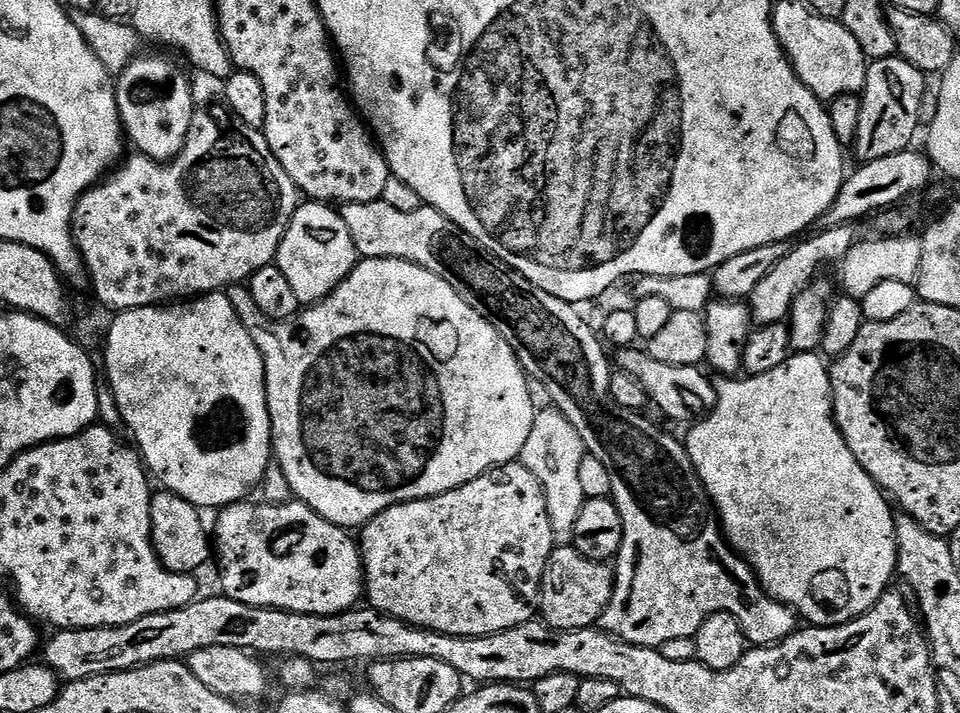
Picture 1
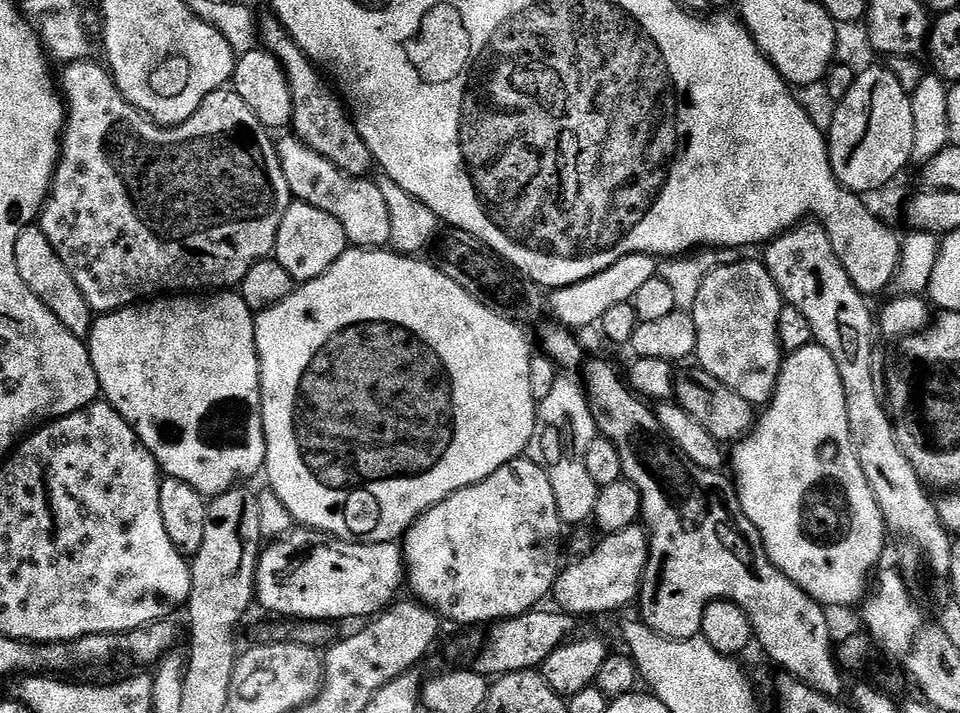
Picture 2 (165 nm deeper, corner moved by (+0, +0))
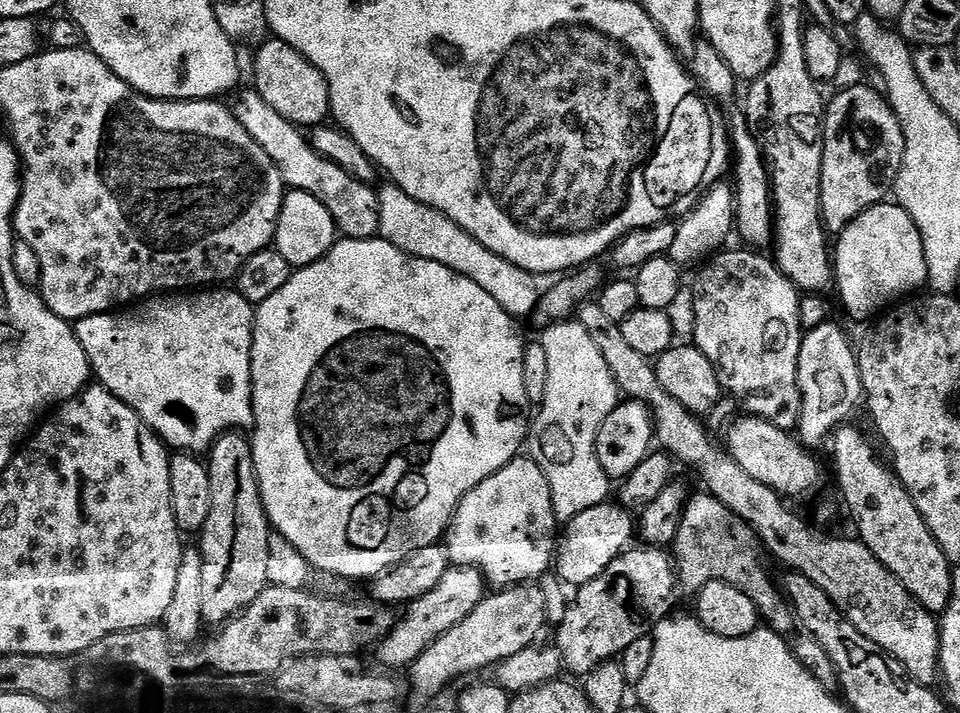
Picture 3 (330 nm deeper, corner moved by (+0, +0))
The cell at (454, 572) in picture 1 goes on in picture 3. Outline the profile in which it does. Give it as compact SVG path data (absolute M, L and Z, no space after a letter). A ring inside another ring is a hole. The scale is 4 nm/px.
M524 454L478 482L462 498L446 533L449 561L457 568L476 568L496 590L539 581L539 576L546 575L553 567L557 541L558 521L550 482L546 482L546 474Z

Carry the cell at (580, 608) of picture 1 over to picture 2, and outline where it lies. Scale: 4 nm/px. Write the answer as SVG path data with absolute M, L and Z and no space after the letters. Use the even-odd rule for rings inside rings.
M639 523L632 524L626 530L618 530L618 534L607 534L597 539L592 552L573 559L573 564L563 569L556 580L554 597L563 611L577 617L604 616L607 612L616 612L628 603L635 601L640 595L640 584L644 581L644 571L648 565L649 531Z

